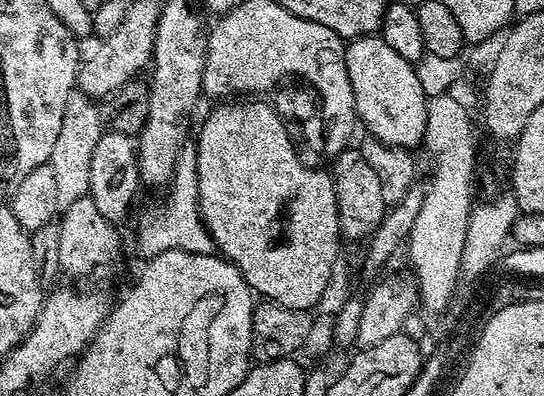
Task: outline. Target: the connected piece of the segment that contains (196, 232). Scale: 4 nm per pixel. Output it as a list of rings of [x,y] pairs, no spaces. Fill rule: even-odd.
[[[185,144],[180,148],[176,158],[176,167],[172,173],[170,191],[172,199],[164,206],[164,211],[157,218],[152,218],[140,230],[136,238],[136,250],[141,259],[147,260],[158,256],[162,252],[181,250],[191,254],[211,254],[214,247],[212,237],[200,215],[200,197],[198,196],[198,172],[196,171],[195,145]]]

